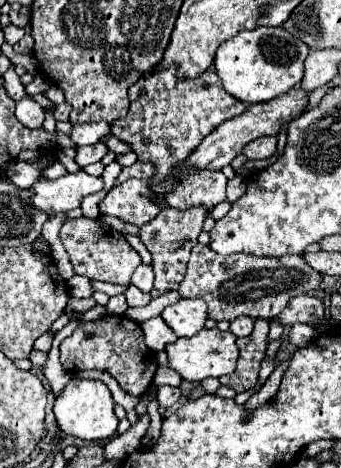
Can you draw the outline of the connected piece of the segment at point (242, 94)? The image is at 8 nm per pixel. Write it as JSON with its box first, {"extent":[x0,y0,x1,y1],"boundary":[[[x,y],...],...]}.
{"extent":[214,27,310,105],"boundary":[[[258,27],[254,31],[242,31],[224,41],[216,51],[214,69],[224,89],[238,101],[246,105],[264,103],[300,85],[308,51],[310,49],[284,27]]]}

